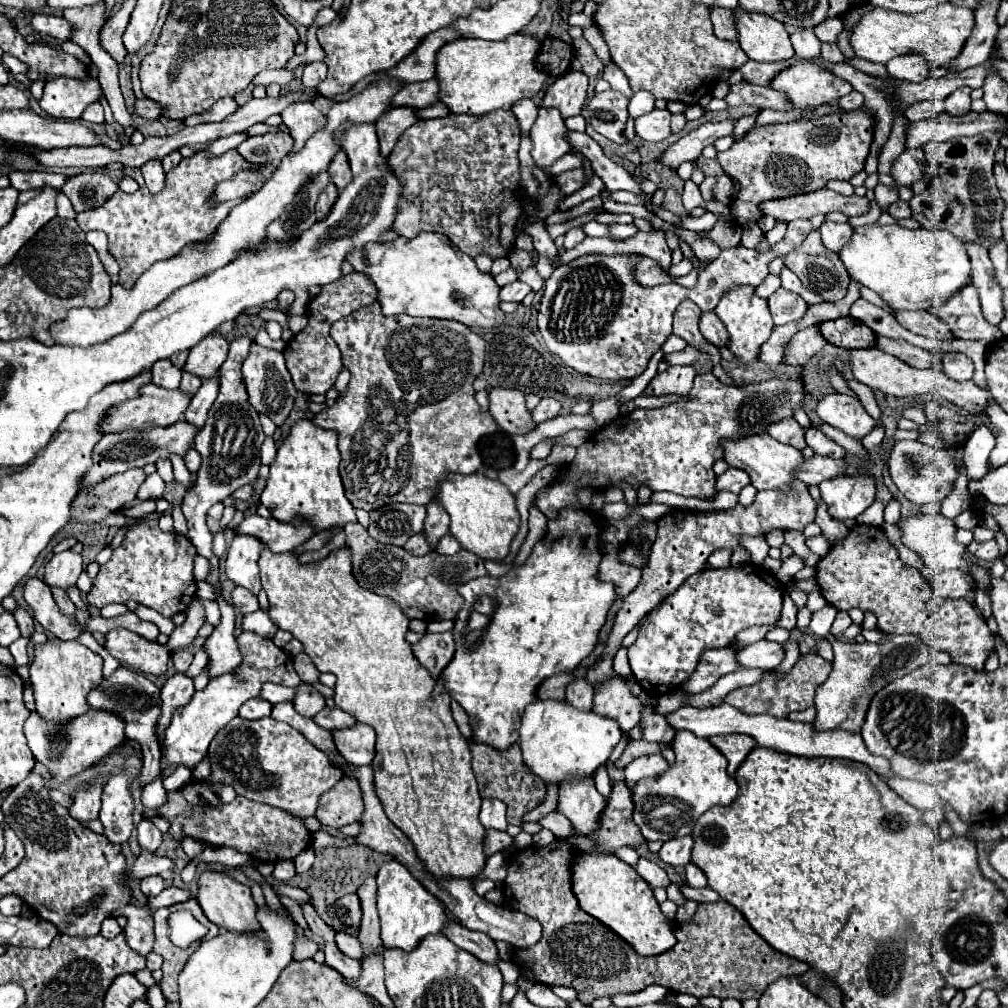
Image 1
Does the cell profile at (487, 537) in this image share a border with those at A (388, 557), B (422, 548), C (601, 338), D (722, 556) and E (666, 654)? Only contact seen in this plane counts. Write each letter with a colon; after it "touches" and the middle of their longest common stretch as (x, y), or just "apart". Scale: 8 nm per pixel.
A: touches (474, 553)
B: apart
C: apart
D: apart
E: apart

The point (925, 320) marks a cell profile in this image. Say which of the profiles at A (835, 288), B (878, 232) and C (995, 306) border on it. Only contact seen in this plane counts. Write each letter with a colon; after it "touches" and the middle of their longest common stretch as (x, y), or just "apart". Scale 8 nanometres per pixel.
A: apart
B: touches (913, 309)
C: apart

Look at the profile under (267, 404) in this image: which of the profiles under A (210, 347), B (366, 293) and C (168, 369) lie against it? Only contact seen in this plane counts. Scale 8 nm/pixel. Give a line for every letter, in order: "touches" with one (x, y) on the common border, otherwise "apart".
A: apart
B: touches (289, 371)
C: apart

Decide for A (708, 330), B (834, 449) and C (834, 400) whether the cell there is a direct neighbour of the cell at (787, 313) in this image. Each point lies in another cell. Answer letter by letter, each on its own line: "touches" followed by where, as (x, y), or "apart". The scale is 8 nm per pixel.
A: apart
B: apart
C: apart

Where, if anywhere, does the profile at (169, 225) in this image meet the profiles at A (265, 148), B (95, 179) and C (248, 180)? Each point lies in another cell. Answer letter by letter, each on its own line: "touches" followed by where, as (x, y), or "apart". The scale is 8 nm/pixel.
A: touches (246, 158)
B: touches (100, 205)
C: touches (229, 179)

